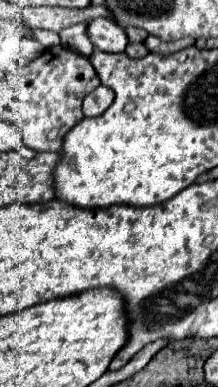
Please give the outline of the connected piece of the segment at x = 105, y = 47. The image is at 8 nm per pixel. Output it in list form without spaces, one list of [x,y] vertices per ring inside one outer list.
[[[95,18],[87,22],[87,36],[93,46],[101,52],[119,54],[127,46],[127,36],[121,26],[117,26],[111,18]]]

